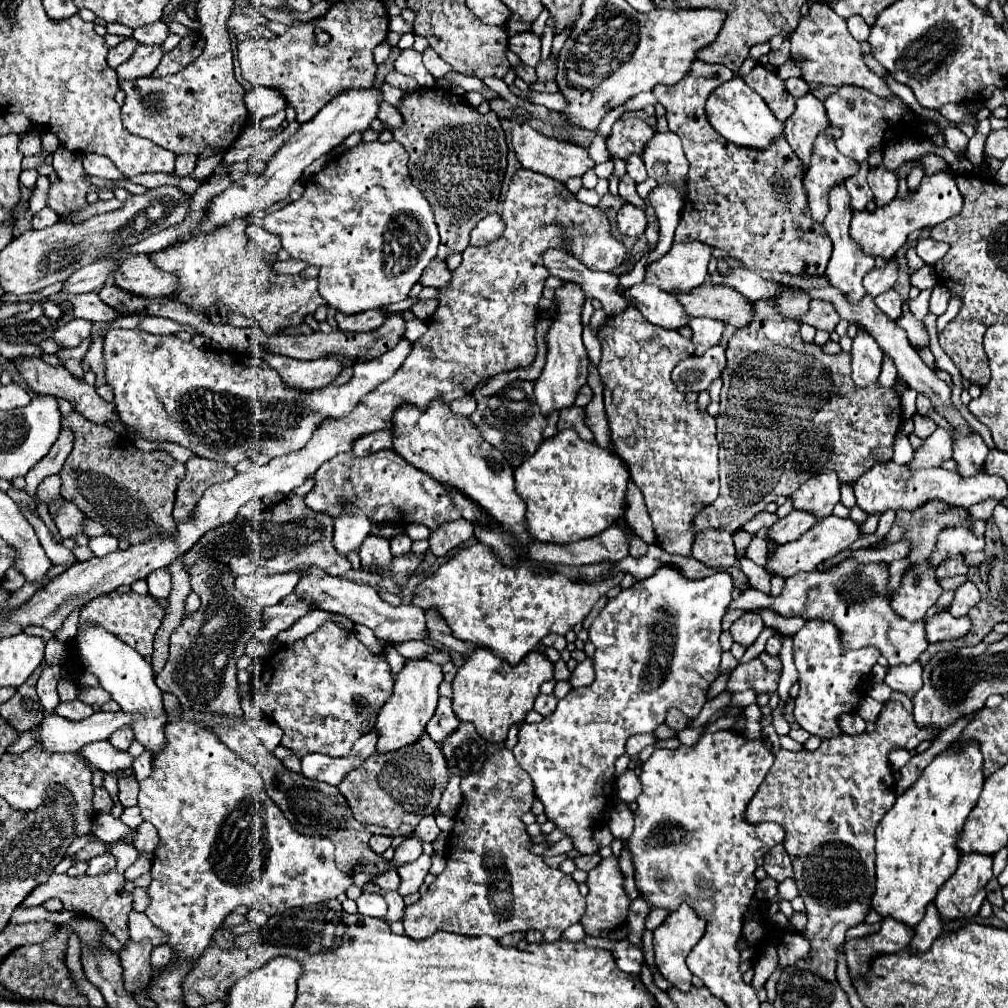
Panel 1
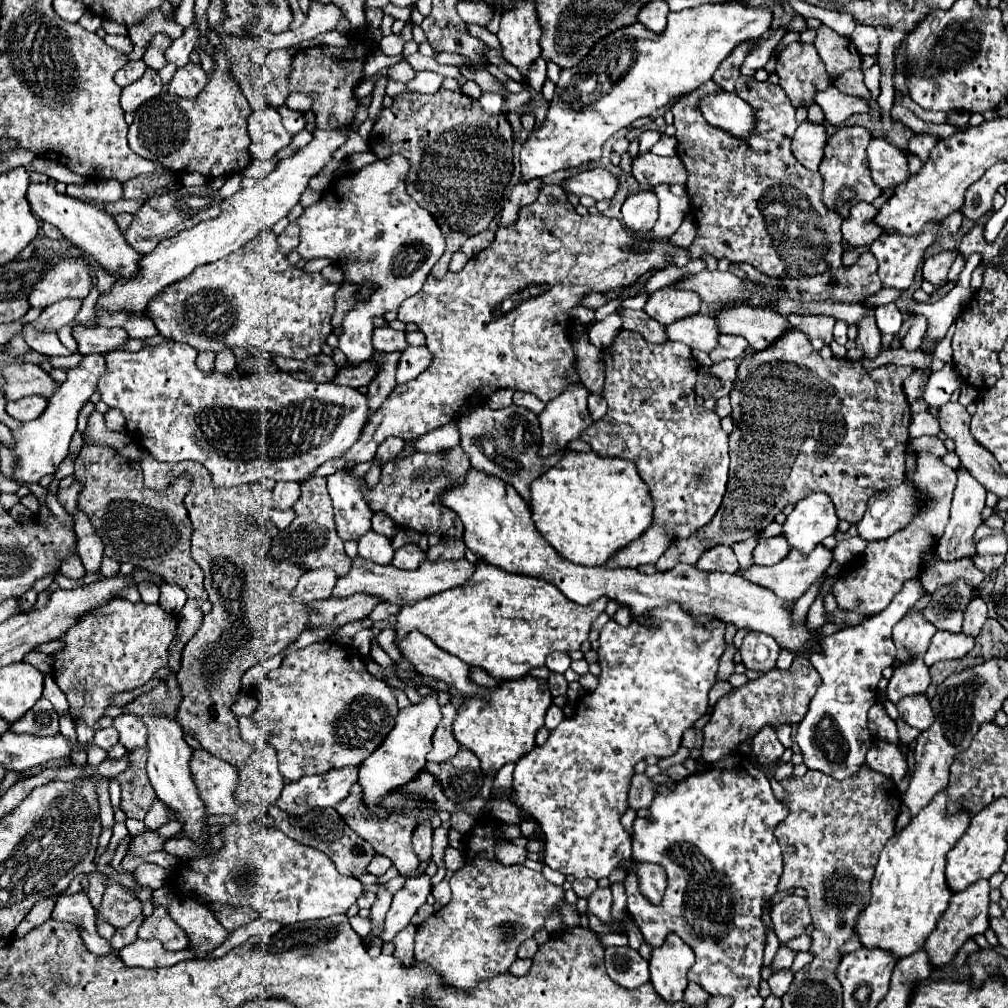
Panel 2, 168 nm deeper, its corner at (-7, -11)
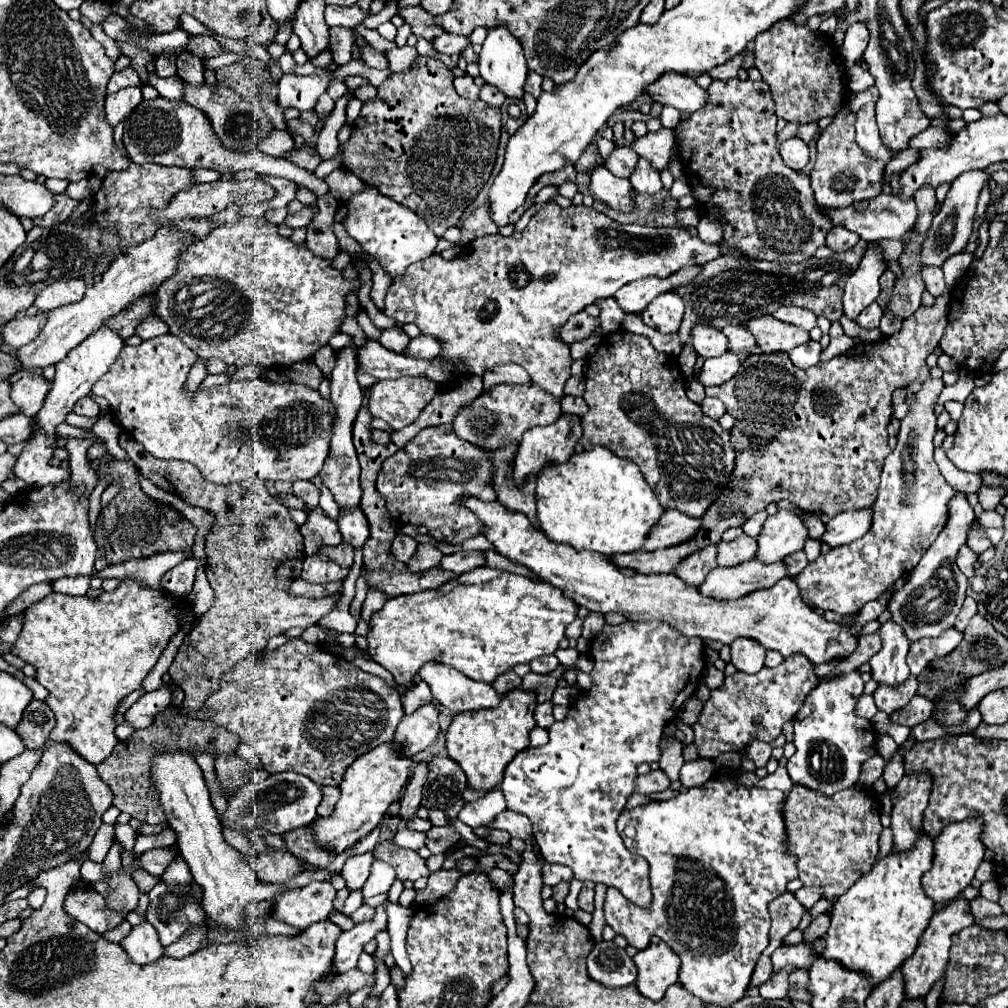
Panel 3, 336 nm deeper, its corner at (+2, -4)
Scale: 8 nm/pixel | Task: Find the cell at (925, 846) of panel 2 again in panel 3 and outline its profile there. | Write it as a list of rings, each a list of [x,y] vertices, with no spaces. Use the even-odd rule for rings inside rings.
[[[921,834],[915,848],[901,854],[889,854],[877,862],[871,872],[861,876],[833,906],[831,926],[827,930],[821,958],[837,960],[853,972],[861,972],[869,984],[885,982],[917,948],[925,932],[935,902],[921,888],[923,874],[931,868],[933,840]]]

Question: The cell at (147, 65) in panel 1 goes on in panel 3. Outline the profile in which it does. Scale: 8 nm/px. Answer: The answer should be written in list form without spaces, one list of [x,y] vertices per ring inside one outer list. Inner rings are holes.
[[[123,88],[105,98],[105,120],[115,128],[141,102],[141,88]]]

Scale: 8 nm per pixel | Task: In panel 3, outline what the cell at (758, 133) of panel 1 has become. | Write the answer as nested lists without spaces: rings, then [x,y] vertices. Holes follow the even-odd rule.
[[[665,72],[665,76],[661,76],[661,80],[657,80],[657,84],[653,84],[647,94],[657,104],[671,104],[677,110],[689,112],[703,108],[707,102],[707,92],[699,88],[693,78],[673,76],[673,72]]]

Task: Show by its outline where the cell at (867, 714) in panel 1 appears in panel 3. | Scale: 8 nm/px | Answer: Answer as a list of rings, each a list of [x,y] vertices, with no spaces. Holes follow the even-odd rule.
[[[863,694],[863,696],[859,698],[857,706],[855,706],[855,712],[857,712],[857,716],[871,720],[871,718],[877,714],[877,706],[875,706],[875,702],[873,702],[873,696]]]

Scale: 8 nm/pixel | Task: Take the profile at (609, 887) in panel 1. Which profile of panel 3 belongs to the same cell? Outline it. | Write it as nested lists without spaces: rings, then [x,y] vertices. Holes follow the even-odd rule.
[[[583,888],[579,892],[579,908],[585,912],[593,912],[593,896],[595,892],[591,888]]]

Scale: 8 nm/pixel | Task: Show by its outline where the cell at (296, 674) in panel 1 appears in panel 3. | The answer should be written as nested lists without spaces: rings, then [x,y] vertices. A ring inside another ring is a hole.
[[[291,640],[273,652],[251,652],[229,672],[221,674],[219,690],[207,698],[203,710],[207,708],[215,710],[211,720],[217,726],[237,734],[257,750],[261,764],[269,774],[291,770],[309,776],[309,780],[323,786],[339,786],[343,772],[353,760],[369,752],[369,748],[393,740],[403,716],[401,694],[395,686],[359,670],[343,656],[329,654],[321,644],[303,640]]]

